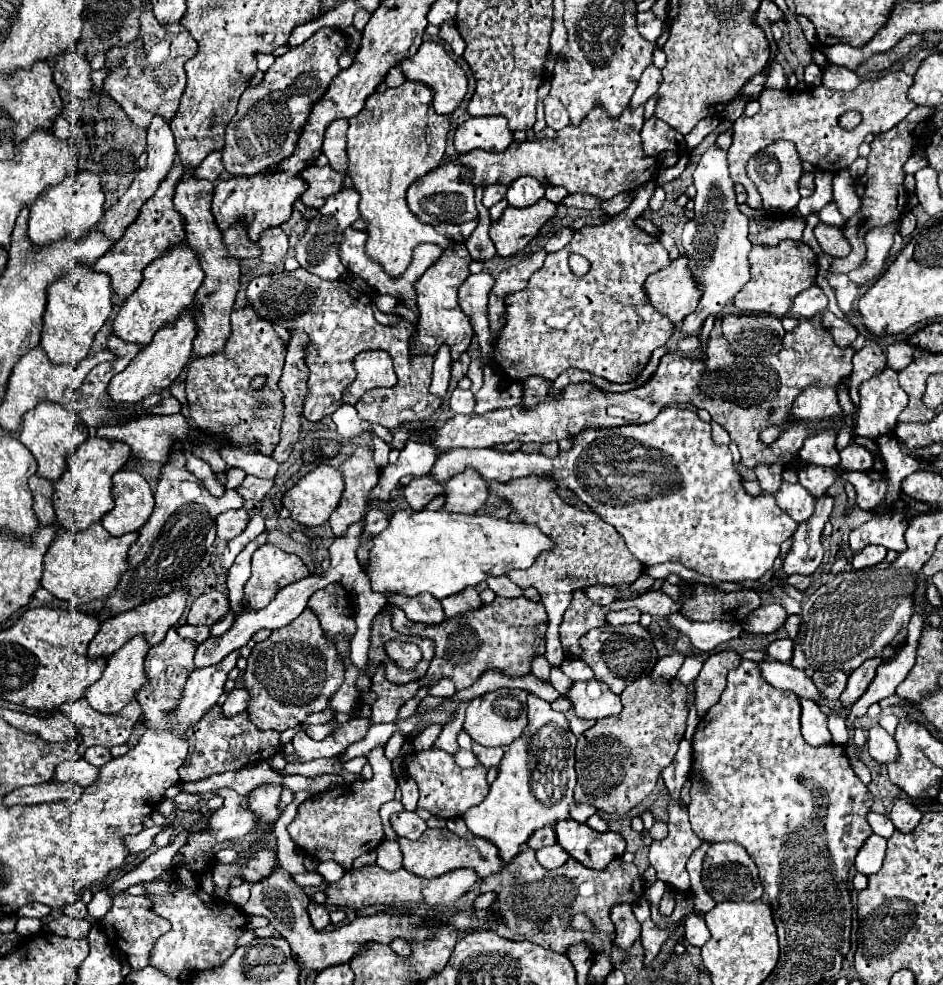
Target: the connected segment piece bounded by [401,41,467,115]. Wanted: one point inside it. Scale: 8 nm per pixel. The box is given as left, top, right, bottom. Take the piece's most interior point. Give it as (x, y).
(432, 65)

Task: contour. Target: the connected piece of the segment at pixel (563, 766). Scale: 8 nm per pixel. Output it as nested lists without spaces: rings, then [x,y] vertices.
[[[529,695],[529,723],[523,735],[517,737],[505,751],[497,779],[491,783],[489,795],[471,807],[463,819],[473,835],[485,837],[499,847],[499,855],[509,863],[529,839],[531,831],[569,817],[575,787],[575,735],[569,731],[569,721],[563,713],[549,707],[547,701]]]

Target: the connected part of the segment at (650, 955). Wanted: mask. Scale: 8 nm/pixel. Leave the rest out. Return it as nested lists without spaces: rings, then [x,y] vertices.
[[[645,921],[643,923],[643,933],[641,933],[641,943],[643,943],[643,949],[645,949],[645,963],[649,965],[657,953],[659,953],[659,947],[669,939],[669,935],[673,933],[675,925],[671,925],[671,929],[667,931],[661,931],[655,927],[653,921]]]

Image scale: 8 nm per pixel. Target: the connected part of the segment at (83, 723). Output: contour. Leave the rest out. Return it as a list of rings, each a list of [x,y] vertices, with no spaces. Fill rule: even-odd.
[[[75,699],[63,705],[65,715],[75,723],[79,729],[79,735],[85,741],[85,747],[91,745],[103,745],[103,747],[113,747],[113,745],[123,745],[127,743],[133,725],[141,717],[141,705],[133,699],[127,703],[117,715],[103,715],[95,711],[87,699]]]

